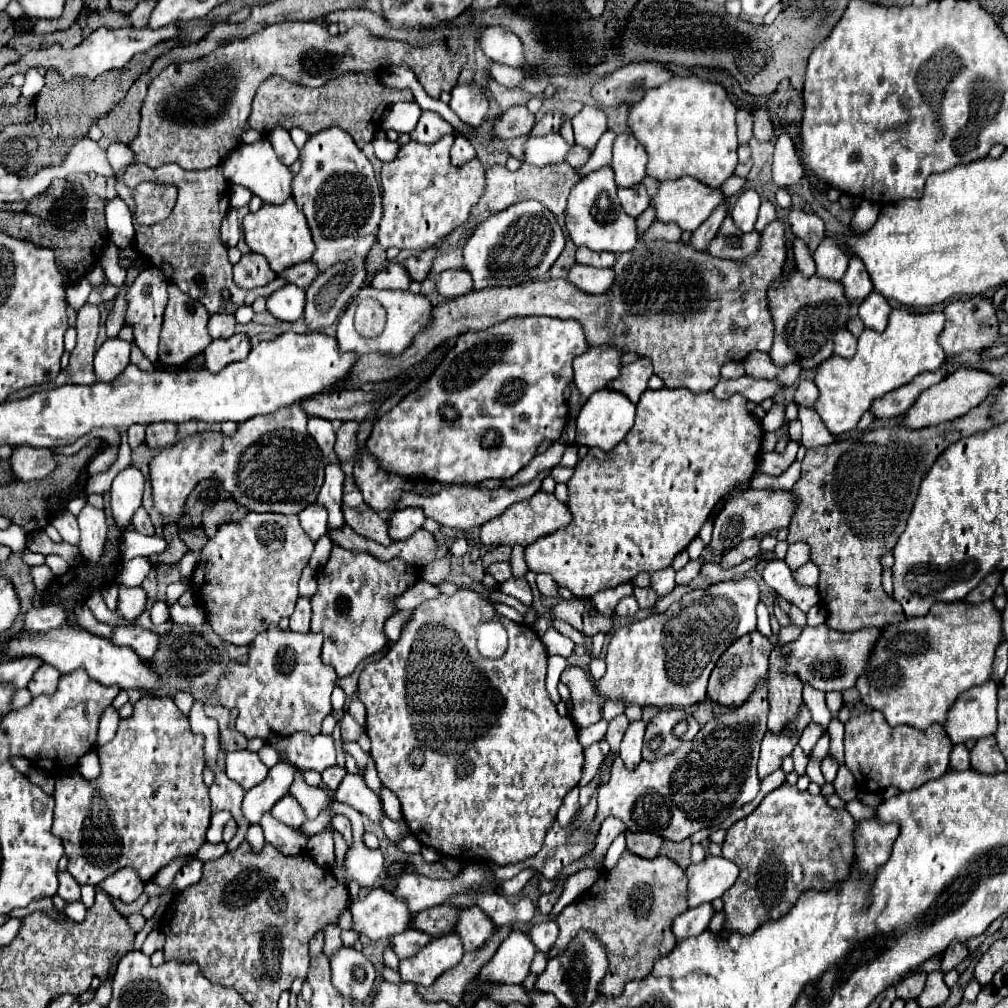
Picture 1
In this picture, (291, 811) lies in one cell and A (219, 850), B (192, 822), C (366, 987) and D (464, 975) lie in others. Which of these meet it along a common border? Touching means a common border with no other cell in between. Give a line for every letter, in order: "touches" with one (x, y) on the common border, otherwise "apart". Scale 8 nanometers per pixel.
A: apart
B: apart
C: apart
D: apart

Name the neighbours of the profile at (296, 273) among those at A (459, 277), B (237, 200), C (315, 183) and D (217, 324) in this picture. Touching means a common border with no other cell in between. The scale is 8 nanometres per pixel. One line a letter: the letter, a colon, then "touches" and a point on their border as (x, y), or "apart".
A: apart
B: apart
C: touches (315, 265)
D: apart

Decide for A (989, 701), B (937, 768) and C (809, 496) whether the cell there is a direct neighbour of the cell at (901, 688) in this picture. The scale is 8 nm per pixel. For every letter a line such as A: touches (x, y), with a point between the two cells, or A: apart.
A: touches (960, 694)
B: touches (903, 724)
C: touches (895, 622)

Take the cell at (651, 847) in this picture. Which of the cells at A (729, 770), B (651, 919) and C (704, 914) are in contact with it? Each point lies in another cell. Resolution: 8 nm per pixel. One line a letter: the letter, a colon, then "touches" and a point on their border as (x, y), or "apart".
A: touches (646, 832)
B: touches (641, 856)
C: apart

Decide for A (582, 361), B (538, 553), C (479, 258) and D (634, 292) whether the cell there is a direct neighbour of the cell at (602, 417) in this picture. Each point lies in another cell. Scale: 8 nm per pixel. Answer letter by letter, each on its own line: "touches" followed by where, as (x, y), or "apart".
A: touches (594, 393)
B: touches (622, 439)
C: apart
D: apart

